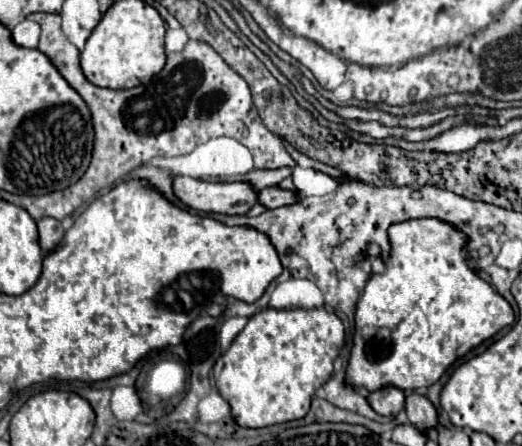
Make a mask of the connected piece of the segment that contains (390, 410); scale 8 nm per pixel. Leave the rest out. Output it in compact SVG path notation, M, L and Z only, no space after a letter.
M379 389L369 395L369 405L383 417L395 417L405 409L405 393L401 389Z

